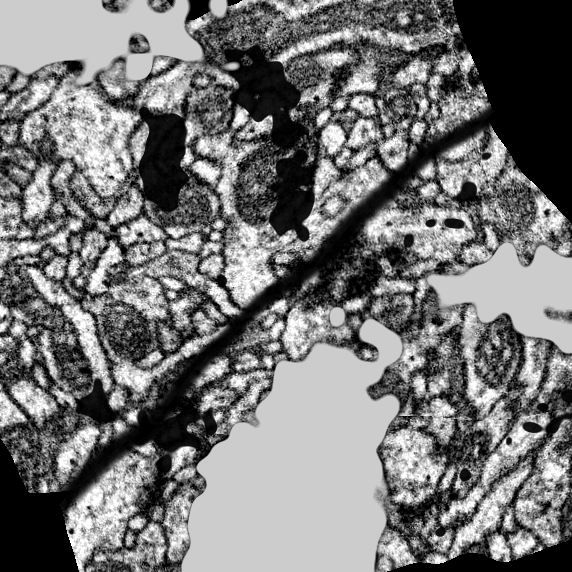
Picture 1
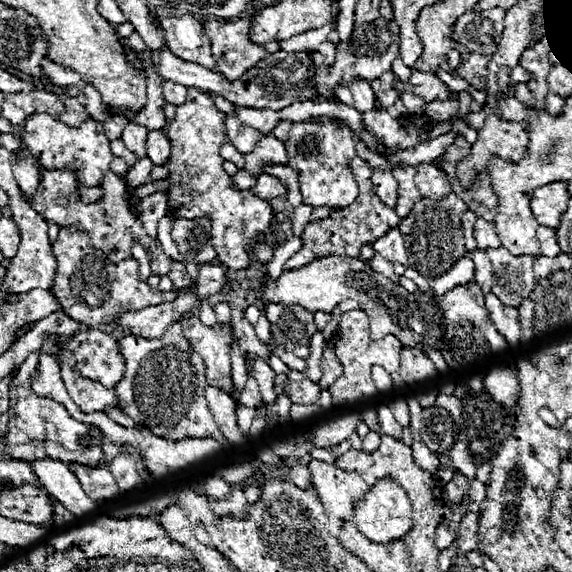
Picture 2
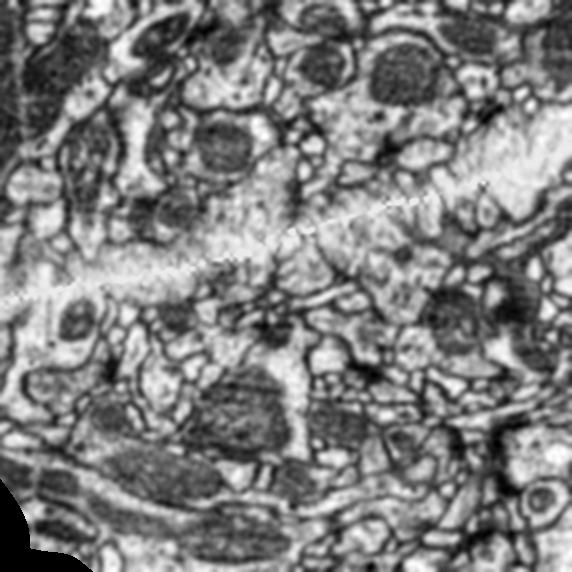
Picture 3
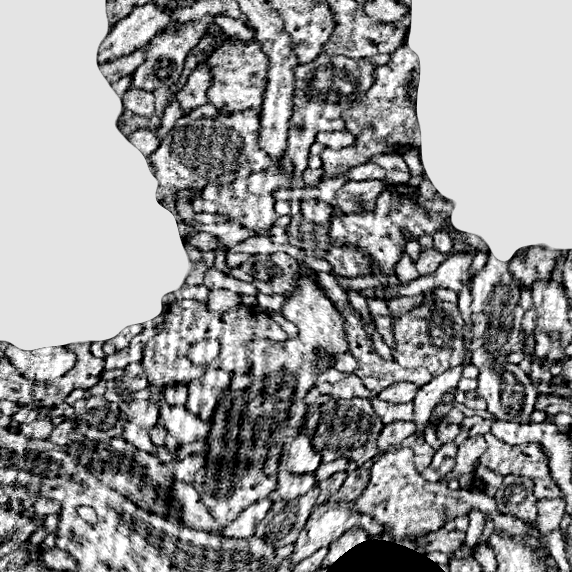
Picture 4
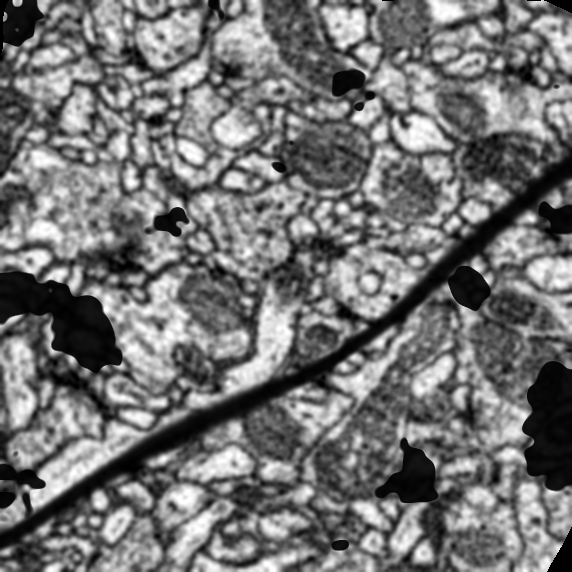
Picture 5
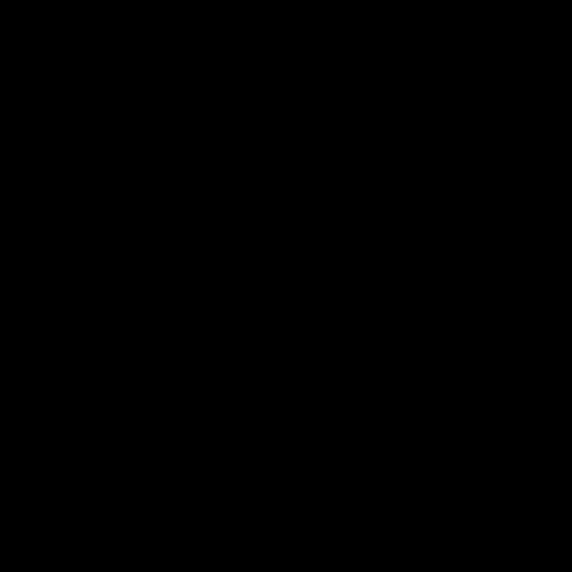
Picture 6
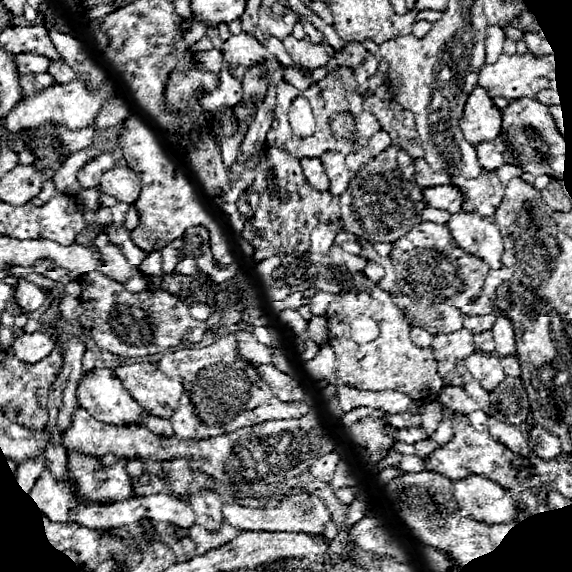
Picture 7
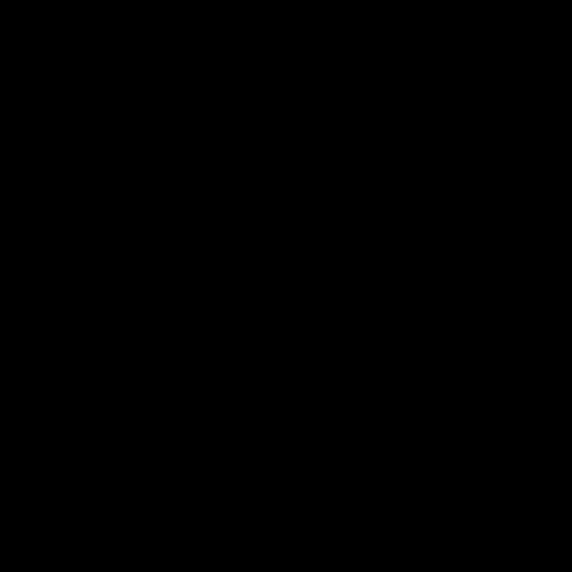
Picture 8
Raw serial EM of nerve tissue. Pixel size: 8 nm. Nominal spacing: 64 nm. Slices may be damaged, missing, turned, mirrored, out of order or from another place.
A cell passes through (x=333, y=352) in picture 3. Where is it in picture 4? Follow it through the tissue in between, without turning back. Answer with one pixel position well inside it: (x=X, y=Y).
(x=348, y=362)

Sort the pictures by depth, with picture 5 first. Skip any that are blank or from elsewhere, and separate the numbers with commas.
5, 7, 2, 4, 1, 3

